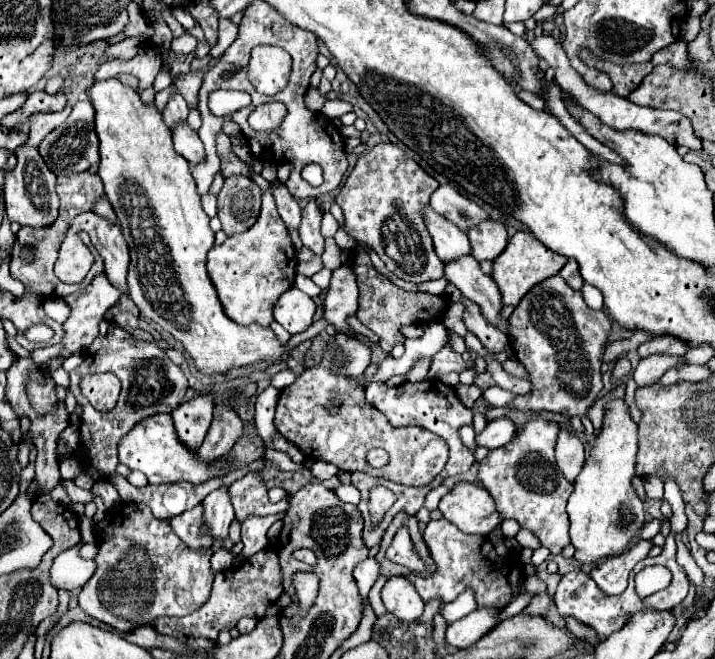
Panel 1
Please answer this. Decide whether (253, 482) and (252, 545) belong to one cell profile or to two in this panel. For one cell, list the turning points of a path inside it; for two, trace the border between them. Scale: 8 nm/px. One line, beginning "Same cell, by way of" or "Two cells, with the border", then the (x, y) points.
Two cells, with the border (241, 524), (244, 521), (246, 521), (248, 517), (251, 516), (267, 517), (270, 515), (277, 515), (285, 512)

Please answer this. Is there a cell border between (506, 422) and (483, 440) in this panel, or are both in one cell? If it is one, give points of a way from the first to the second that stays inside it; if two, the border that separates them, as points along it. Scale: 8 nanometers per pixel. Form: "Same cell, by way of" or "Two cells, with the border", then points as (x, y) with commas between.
Same cell, by way of (494, 429)

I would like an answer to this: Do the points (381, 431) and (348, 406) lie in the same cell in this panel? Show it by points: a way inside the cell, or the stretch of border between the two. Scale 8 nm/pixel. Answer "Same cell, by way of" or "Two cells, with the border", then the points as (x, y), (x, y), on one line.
Same cell, by way of (364, 420)

